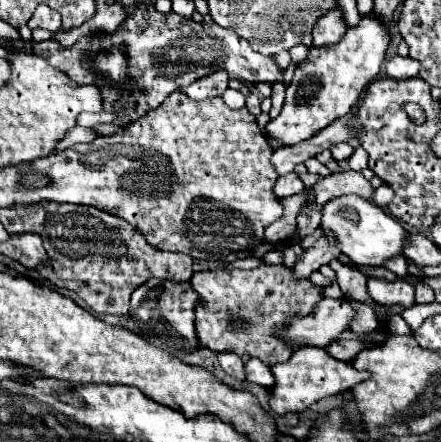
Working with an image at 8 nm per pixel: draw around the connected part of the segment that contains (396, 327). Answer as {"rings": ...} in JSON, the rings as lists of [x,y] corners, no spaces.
{"rings":[[[393,315],[391,319],[389,319],[389,333],[391,335],[409,335],[411,333],[411,329],[409,329],[409,325],[403,321],[403,317],[401,315]]]}

